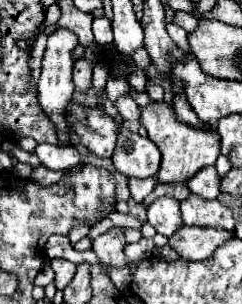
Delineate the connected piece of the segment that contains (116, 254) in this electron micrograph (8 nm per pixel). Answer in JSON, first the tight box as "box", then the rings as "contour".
{"box":[93,227,127,267],"contour":[[[119,227],[109,229],[107,233],[99,235],[93,241],[93,251],[101,259],[101,263],[109,267],[123,267],[127,263],[123,255],[123,247],[125,247],[125,239],[123,239],[123,229]]]}

